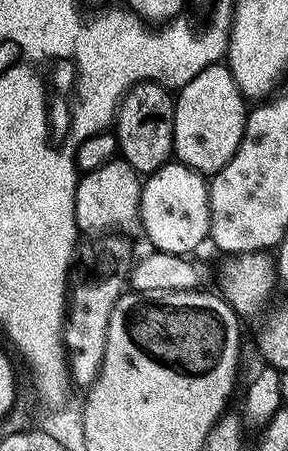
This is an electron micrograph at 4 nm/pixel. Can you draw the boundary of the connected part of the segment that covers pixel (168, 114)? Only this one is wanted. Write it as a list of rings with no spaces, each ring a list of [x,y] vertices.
[[[158,80],[141,81],[122,95],[116,111],[116,137],[121,157],[139,175],[149,176],[171,161],[174,153],[174,99]]]

